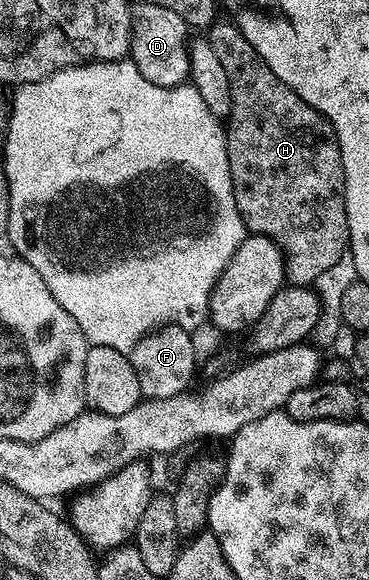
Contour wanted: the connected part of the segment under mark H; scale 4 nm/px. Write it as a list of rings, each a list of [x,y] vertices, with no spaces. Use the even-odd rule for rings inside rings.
[[[217,21],[207,28],[210,49],[223,65],[230,80],[230,113],[226,120],[228,164],[232,178],[234,201],[245,228],[253,235],[265,235],[280,246],[284,255],[284,274],[294,287],[307,287],[330,265],[336,264],[349,250],[348,218],[344,208],[344,166],[336,134],[328,120],[319,115],[286,81],[282,81],[262,61],[262,57],[246,41],[235,22]]]

